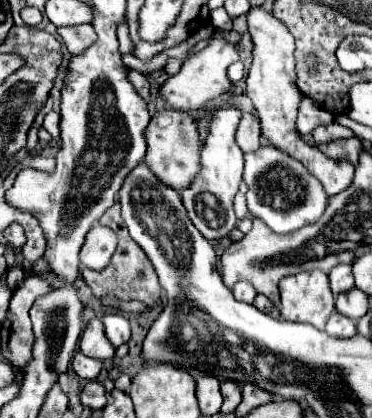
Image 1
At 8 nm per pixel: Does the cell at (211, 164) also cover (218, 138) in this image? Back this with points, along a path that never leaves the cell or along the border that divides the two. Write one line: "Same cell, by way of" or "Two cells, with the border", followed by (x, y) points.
Same cell, by way of (218, 151)

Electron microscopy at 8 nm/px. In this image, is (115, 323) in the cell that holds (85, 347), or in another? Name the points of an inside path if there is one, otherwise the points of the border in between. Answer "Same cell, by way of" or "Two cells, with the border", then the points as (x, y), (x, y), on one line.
Two cells, with the border (101, 317), (102, 324), (105, 328), (106, 336), (108, 337), (108, 340), (110, 340), (110, 342), (116, 347)

